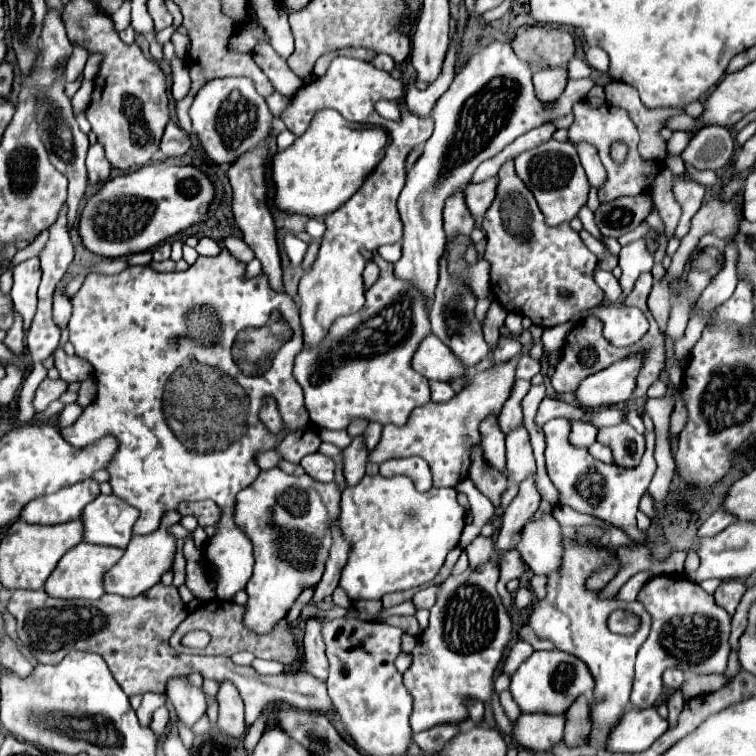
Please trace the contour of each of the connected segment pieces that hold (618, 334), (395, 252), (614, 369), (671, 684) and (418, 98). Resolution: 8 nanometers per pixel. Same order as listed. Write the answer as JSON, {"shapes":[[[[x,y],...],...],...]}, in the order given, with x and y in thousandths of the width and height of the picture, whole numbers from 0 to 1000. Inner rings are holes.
{"shapes":[[[[823,397],[788,407],[786,415],[799,426],[799,444],[812,458],[839,455],[857,437],[857,423],[852,415],[844,407],[825,407]]],[[[524,320],[524,323],[516,323],[516,325],[505,325],[505,328],[500,328],[500,333],[503,333],[503,339],[511,344],[511,347],[524,347],[529,339],[532,339],[532,325],[529,325],[529,320]]],[[[852,466],[833,468],[825,476],[812,479],[796,492],[778,497],[762,516],[762,526],[775,540],[794,540],[831,532],[839,513],[844,492],[852,481]]],[[[894,884],[881,886],[878,894],[876,894],[876,902],[878,902],[878,907],[884,913],[897,913],[902,907],[902,902],[905,902],[905,892],[899,886],[894,886]]],[[[606,40],[601,42],[598,54],[589,75],[585,94],[579,103],[565,118],[553,119],[548,108],[540,114],[537,138],[553,153],[569,153],[577,132],[594,116],[602,102],[602,65],[606,61]]]]}

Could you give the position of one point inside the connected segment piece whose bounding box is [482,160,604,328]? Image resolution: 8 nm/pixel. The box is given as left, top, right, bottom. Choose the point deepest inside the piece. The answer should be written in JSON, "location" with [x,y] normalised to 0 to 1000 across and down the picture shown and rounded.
{"location":[704,349]}

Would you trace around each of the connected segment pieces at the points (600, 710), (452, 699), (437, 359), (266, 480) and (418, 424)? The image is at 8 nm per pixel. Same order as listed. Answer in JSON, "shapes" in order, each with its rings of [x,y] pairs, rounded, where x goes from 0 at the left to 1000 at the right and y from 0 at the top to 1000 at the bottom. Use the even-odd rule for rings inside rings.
{"shapes":[[[[749,709],[746,712],[746,746],[743,754],[735,757],[735,762],[725,762],[725,788],[714,796],[706,799],[704,812],[701,812],[701,828],[704,833],[728,849],[735,852],[738,860],[746,860],[751,865],[765,868],[778,886],[783,889],[786,897],[786,915],[783,915],[783,934],[780,934],[780,952],[783,952],[783,966],[780,966],[780,984],[788,987],[802,987],[804,981],[804,968],[820,955],[833,913],[836,913],[836,899],[839,899],[839,870],[844,857],[852,852],[860,836],[860,815],[852,807],[849,799],[839,796],[820,796],[820,794],[796,794],[791,791],[788,783],[778,783],[772,778],[772,767],[794,751],[794,746],[804,746],[815,741],[815,733],[810,725],[788,725],[783,728],[783,717],[772,714],[767,709]],[[812,807],[833,807],[847,817],[847,831],[836,841],[823,841],[812,839],[804,833],[804,815]]],[[[648,741],[632,751],[619,751],[608,762],[595,762],[582,775],[579,796],[569,804],[569,825],[553,841],[553,852],[545,860],[545,881],[534,889],[534,907],[548,921],[548,942],[542,947],[542,960],[548,968],[569,966],[582,958],[614,958],[614,952],[619,952],[614,926],[627,923],[640,931],[648,931],[659,966],[677,974],[680,960],[672,952],[667,937],[661,934],[659,918],[653,913],[653,886],[664,876],[669,854],[675,854],[677,847],[677,823],[656,783],[656,770],[659,770],[659,746]]],[[[566,442],[556,452],[556,460],[545,471],[545,487],[553,495],[563,497],[566,503],[585,503],[585,505],[608,500],[619,492],[614,481],[608,481],[606,474],[590,460],[590,455],[585,455],[574,442]]],[[[370,619],[352,622],[341,630],[336,640],[323,646],[315,653],[312,664],[312,693],[328,706],[328,712],[336,720],[336,759],[331,770],[325,772],[328,783],[328,799],[325,799],[325,825],[349,839],[362,831],[362,825],[378,815],[381,804],[389,799],[389,794],[397,788],[397,783],[405,775],[421,772],[423,762],[429,759],[429,746],[439,722],[439,706],[434,704],[434,693],[444,688],[450,680],[450,648],[442,638],[426,640],[421,635],[413,635],[410,630],[386,630],[373,624]],[[394,698],[410,698],[410,712],[405,712]]],[[[677,474],[667,481],[656,481],[643,492],[632,492],[619,503],[619,511],[614,511],[614,516],[608,516],[595,532],[587,534],[566,532],[545,542],[542,556],[534,563],[524,561],[508,563],[505,579],[500,590],[489,598],[487,608],[495,614],[505,614],[516,606],[556,603],[569,614],[577,646],[601,646],[603,640],[619,632],[622,598],[627,590],[638,585],[632,569],[638,553],[648,548],[659,550],[667,532],[672,529],[677,511],[683,505],[683,481],[685,474]]]]}

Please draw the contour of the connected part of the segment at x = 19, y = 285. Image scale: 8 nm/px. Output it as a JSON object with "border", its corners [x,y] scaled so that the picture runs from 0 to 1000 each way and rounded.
{"border":[[[40,341],[19,352],[19,378],[16,397],[21,410],[32,421],[32,442],[40,437],[42,421],[48,415],[48,384],[53,376],[53,344]]]}

